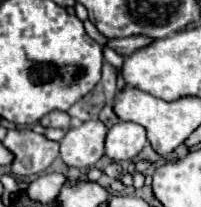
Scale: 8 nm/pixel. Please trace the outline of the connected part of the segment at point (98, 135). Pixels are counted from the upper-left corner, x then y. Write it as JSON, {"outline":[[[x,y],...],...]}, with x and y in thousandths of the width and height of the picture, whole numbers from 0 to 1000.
{"outline":[[[418,585],[398,614],[338,623],[299,681],[299,758],[348,807],[458,807],[517,749],[527,614],[507,585]]]}

